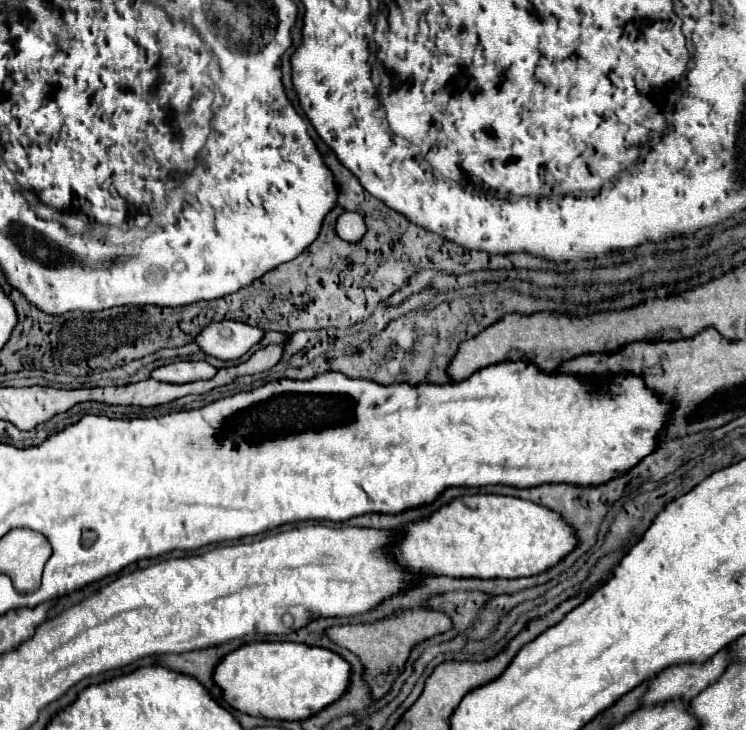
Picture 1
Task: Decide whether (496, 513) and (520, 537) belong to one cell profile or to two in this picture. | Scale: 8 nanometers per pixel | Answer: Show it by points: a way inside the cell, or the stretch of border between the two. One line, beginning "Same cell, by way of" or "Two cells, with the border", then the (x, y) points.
Same cell, by way of (500, 533)

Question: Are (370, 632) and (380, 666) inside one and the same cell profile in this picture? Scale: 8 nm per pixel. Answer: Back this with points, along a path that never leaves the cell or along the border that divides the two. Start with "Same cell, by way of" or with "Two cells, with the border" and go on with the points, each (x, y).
Same cell, by way of (375, 649)

